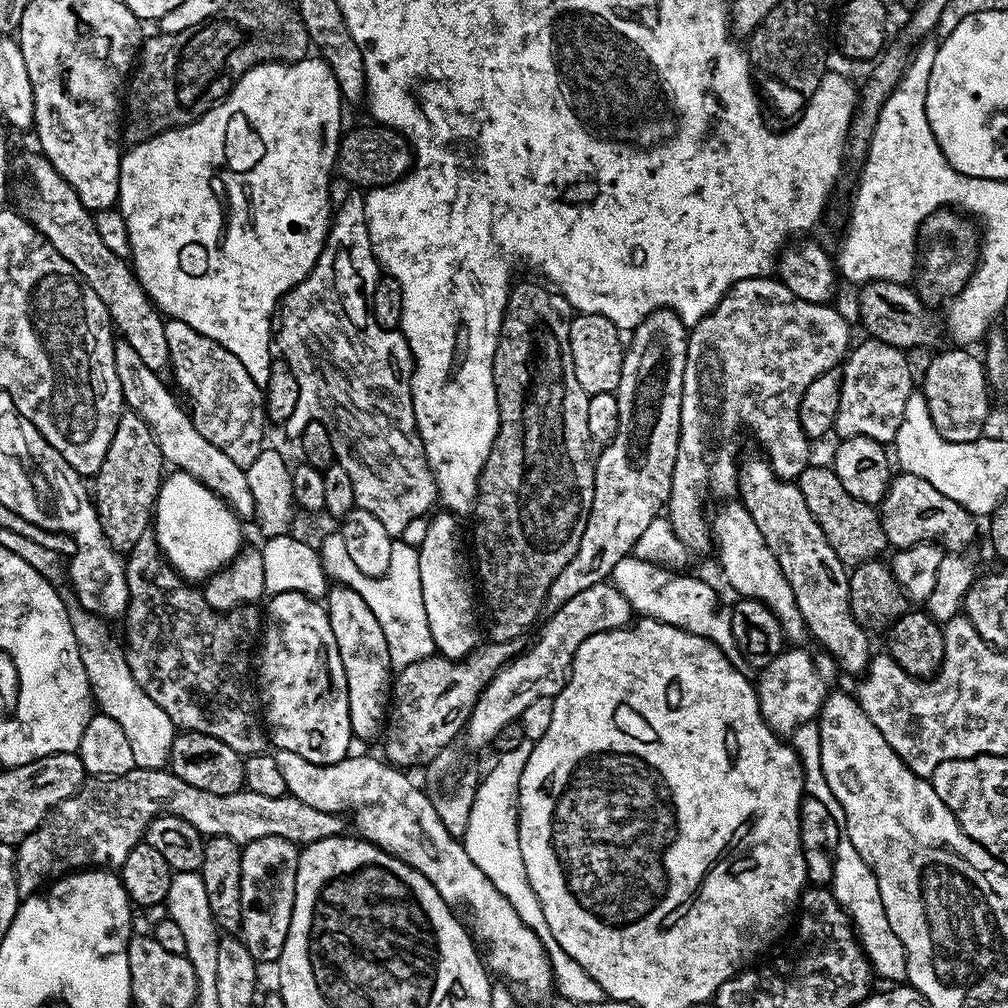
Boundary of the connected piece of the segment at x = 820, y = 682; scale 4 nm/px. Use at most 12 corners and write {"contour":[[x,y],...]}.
{"contour":[[792,646],[762,669],[762,718],[781,738],[815,721],[832,657]]}

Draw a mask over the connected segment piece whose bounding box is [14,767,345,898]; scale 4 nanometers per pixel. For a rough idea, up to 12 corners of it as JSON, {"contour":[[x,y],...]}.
{"contour":[[170,770],[89,779],[15,845],[37,895],[89,866],[118,870],[148,823],[300,846],[341,813],[287,794],[210,794]]}

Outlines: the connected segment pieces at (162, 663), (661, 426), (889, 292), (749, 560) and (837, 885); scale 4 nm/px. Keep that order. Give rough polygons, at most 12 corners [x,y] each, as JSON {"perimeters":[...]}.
{"perimeters":[[[152,530],[127,553],[126,655],[177,729],[270,741],[261,609],[214,611]],[[689,325],[631,333],[618,430],[596,456],[578,554],[549,609],[605,583],[661,515],[678,458]],[[907,283],[859,289],[860,324],[901,350],[932,348],[940,324]],[[739,502],[710,520],[736,596],[762,602],[792,642],[805,639],[794,590]],[[841,835],[830,891],[877,977],[908,979],[878,878]]]}

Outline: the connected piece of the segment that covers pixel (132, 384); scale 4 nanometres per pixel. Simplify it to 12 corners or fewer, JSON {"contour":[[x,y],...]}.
{"contour":[[124,339],[114,370],[124,403],[165,461],[241,518],[257,511],[246,471],[180,409]]}

